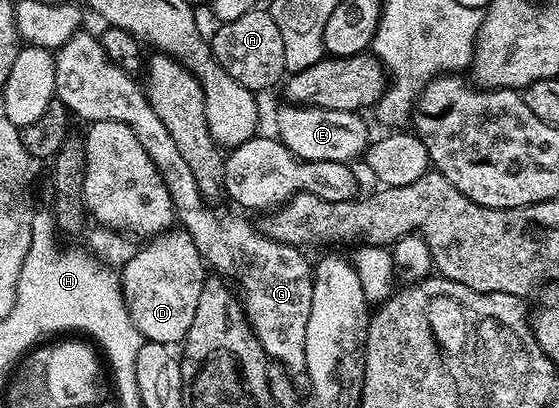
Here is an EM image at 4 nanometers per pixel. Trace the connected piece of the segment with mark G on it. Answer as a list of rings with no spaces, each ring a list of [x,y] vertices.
[[[86,29],[76,31],[75,38],[65,41],[65,45],[58,48],[54,58],[55,94],[58,102],[62,103],[72,116],[80,115],[81,118],[87,119],[88,124],[117,121],[129,125],[133,129],[133,133],[137,133],[137,141],[141,141],[141,145],[145,145],[145,153],[149,153],[149,161],[153,161],[153,165],[157,165],[157,173],[161,173],[161,181],[165,181],[165,189],[169,189],[169,197],[175,206],[176,220],[181,224],[182,230],[186,231],[193,239],[193,243],[195,243],[206,266],[216,276],[226,277],[228,280],[239,279],[240,287],[237,287],[237,291],[241,296],[243,309],[247,312],[247,320],[251,323],[257,341],[261,341],[263,352],[267,354],[268,360],[274,361],[288,372],[292,386],[296,390],[308,390],[310,377],[306,369],[305,345],[307,343],[307,324],[312,309],[312,297],[316,293],[316,288],[313,285],[309,263],[303,257],[304,252],[298,247],[289,246],[288,243],[279,243],[276,240],[271,240],[269,236],[262,235],[259,230],[256,230],[256,224],[252,220],[242,219],[239,215],[230,215],[227,211],[218,215],[217,212],[207,208],[210,207],[208,200],[204,199],[203,194],[199,191],[199,182],[195,179],[193,169],[189,169],[185,156],[177,150],[177,141],[173,141],[173,137],[169,134],[169,129],[165,129],[161,117],[157,117],[157,113],[153,113],[144,88],[140,84],[138,87],[131,80],[134,78],[108,57],[102,42],[96,36],[94,39]]]

